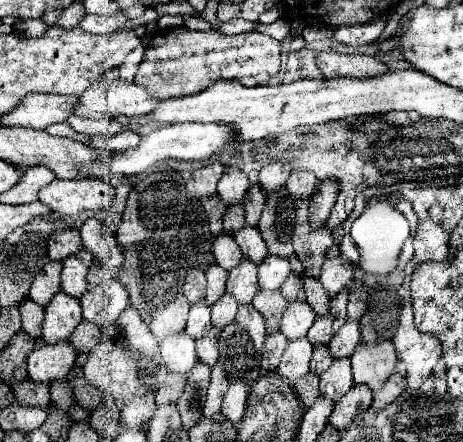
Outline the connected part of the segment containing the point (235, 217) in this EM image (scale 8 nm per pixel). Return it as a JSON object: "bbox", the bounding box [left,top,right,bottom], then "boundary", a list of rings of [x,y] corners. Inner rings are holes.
{"bbox":[223,204,245,236],"boundary":[[[239,204],[239,208],[227,208],[227,214],[223,218],[223,224],[225,224],[225,234],[233,236],[239,228],[245,226],[245,212],[243,212],[243,206]]]}

